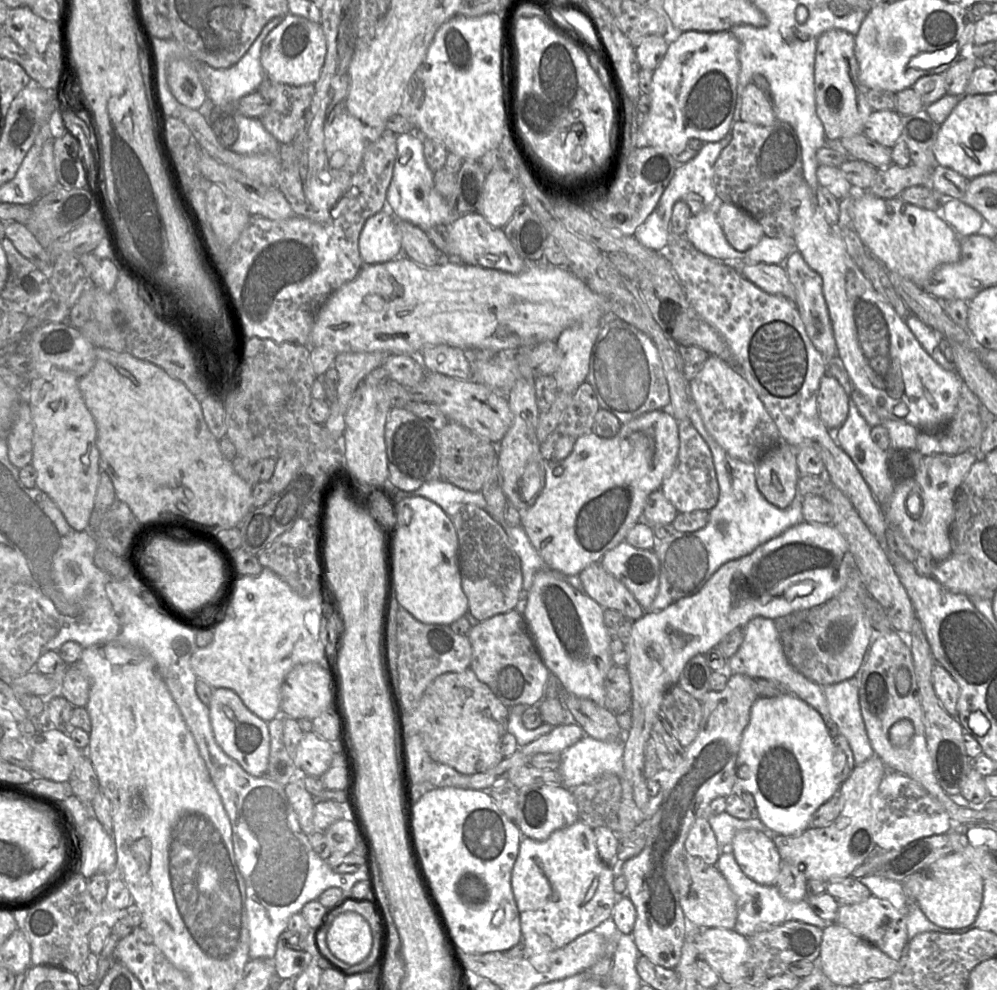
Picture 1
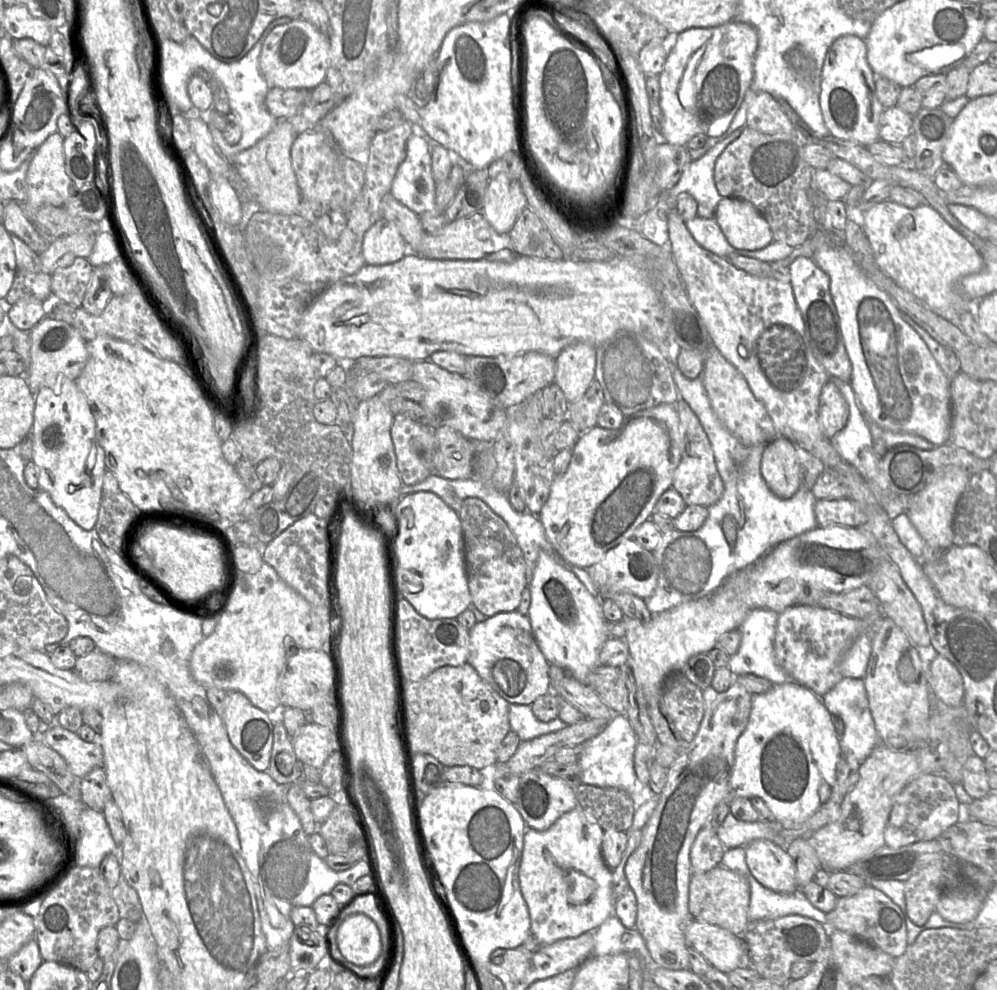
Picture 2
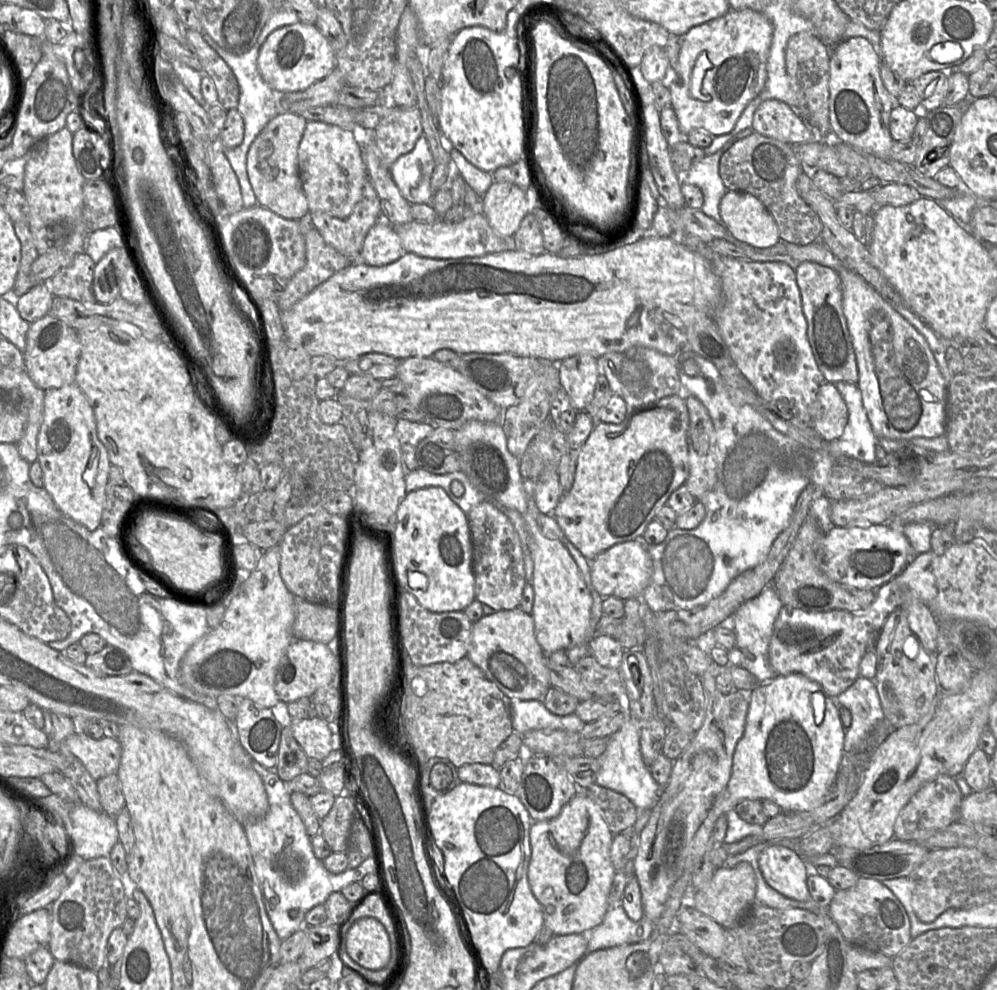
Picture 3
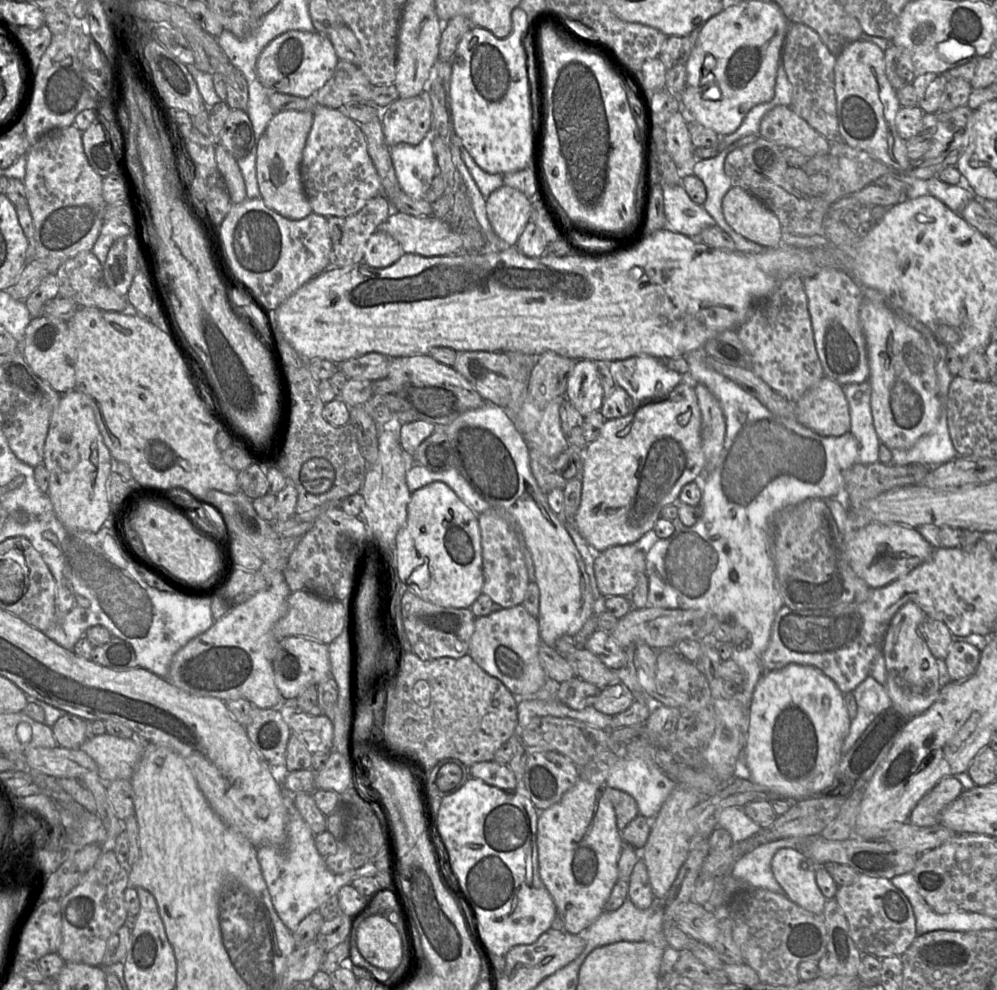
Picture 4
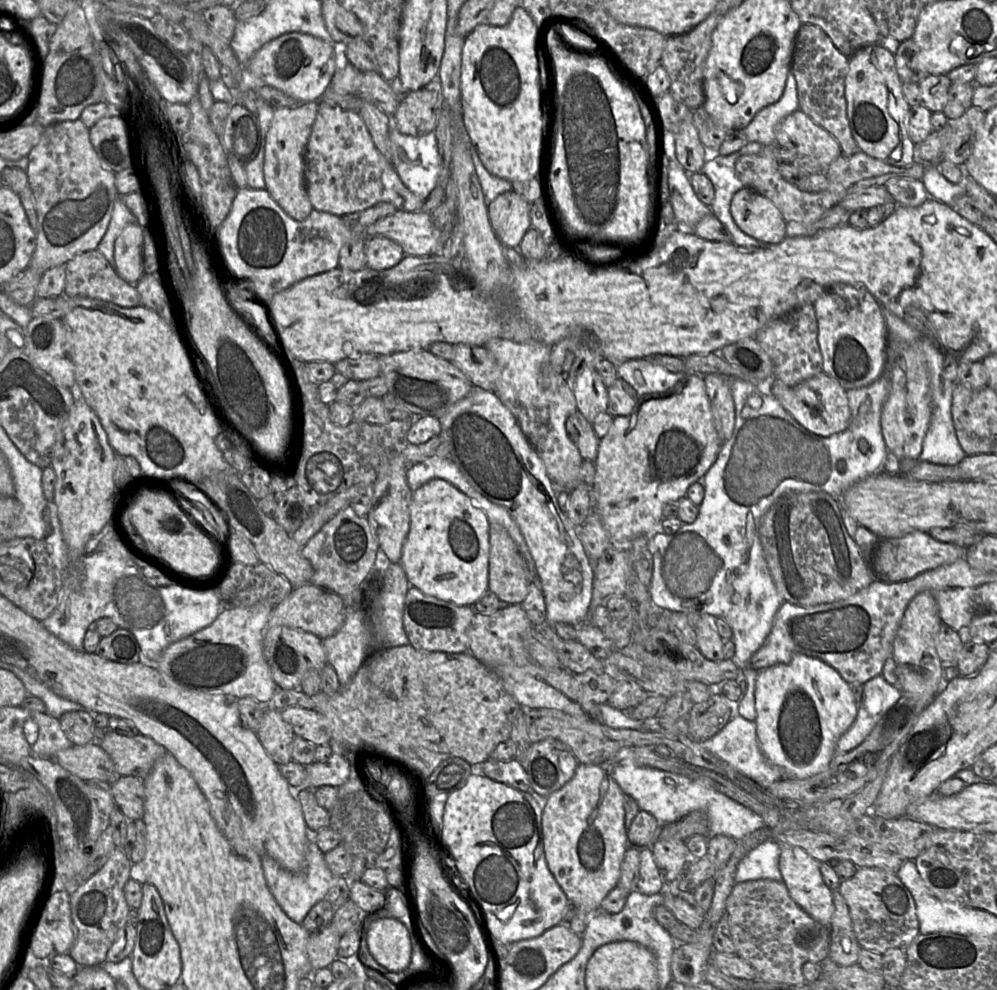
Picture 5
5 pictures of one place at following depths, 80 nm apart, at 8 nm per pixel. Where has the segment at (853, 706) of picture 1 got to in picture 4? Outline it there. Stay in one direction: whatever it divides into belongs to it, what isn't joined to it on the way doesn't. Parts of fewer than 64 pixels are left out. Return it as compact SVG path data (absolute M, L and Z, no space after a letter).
M871 676L860 683L852 693L857 703L857 713L851 722L849 733L843 741L843 754L853 747L880 713L892 706L885 686Z

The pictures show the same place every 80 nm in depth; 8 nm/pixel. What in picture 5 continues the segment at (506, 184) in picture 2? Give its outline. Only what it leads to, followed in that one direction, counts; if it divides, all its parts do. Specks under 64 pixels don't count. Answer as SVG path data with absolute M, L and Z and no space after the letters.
M514 190L497 196L488 204L491 227L503 246L517 249L532 226L530 204Z

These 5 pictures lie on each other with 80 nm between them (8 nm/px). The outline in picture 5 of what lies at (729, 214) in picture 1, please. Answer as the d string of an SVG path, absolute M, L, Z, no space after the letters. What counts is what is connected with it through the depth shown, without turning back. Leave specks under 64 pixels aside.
M750 188L737 191L730 212L737 226L764 244L779 244L786 238L787 222L767 197Z

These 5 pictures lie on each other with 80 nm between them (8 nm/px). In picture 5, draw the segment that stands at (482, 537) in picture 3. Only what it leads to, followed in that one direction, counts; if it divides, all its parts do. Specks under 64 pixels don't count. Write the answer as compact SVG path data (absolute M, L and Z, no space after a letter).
M489 523L488 591L496 594L502 605L520 605L527 595L528 568L508 532L499 524Z

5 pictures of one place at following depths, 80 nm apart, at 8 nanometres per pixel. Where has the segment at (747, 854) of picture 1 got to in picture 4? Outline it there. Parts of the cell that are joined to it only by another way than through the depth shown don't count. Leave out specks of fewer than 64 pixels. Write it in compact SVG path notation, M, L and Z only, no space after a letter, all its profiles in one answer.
M791 848L779 849L771 869L784 894L801 908L821 916L827 899L817 886L816 864L805 853Z

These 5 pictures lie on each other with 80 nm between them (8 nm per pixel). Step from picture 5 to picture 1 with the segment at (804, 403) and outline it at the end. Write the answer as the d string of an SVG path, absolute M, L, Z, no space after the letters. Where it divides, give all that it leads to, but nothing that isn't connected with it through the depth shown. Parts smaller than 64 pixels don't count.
M829 373L820 380L817 405L819 417L829 430L838 429L846 421L848 397L837 379Z

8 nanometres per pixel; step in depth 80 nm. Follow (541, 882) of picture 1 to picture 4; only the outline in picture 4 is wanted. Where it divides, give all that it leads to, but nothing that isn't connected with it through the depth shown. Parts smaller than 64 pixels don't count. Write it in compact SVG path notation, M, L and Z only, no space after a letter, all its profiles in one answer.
M579 778L559 802L539 813L537 822L539 875L553 899L557 917L563 924L562 929L573 935L583 935L604 912L605 904L619 879L617 863L625 842L616 825L613 805L605 796L603 789L604 785L593 784Z

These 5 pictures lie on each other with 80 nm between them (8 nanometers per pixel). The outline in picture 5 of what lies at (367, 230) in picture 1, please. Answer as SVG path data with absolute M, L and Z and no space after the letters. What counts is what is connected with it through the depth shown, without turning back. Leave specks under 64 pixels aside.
M384 236L368 238L365 246L366 266L373 270L390 269L404 258L401 246Z

